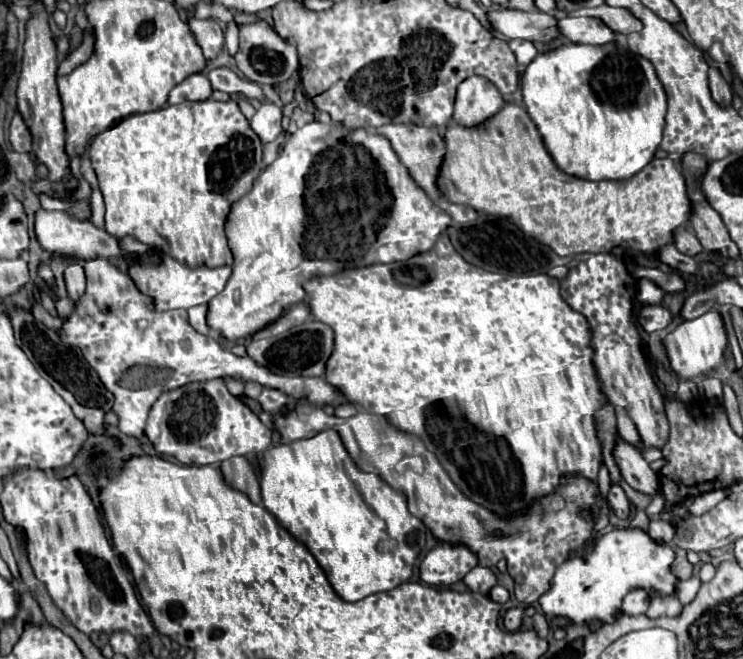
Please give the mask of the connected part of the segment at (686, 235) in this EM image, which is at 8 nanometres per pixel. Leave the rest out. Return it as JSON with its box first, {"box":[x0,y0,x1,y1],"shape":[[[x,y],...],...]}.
{"box":[675,227,703,257],"shape":[[[687,227],[675,229],[675,247],[677,247],[681,253],[689,255],[689,257],[695,257],[695,255],[703,253],[703,247],[701,247],[697,235],[695,235],[691,229],[687,229]]]}

